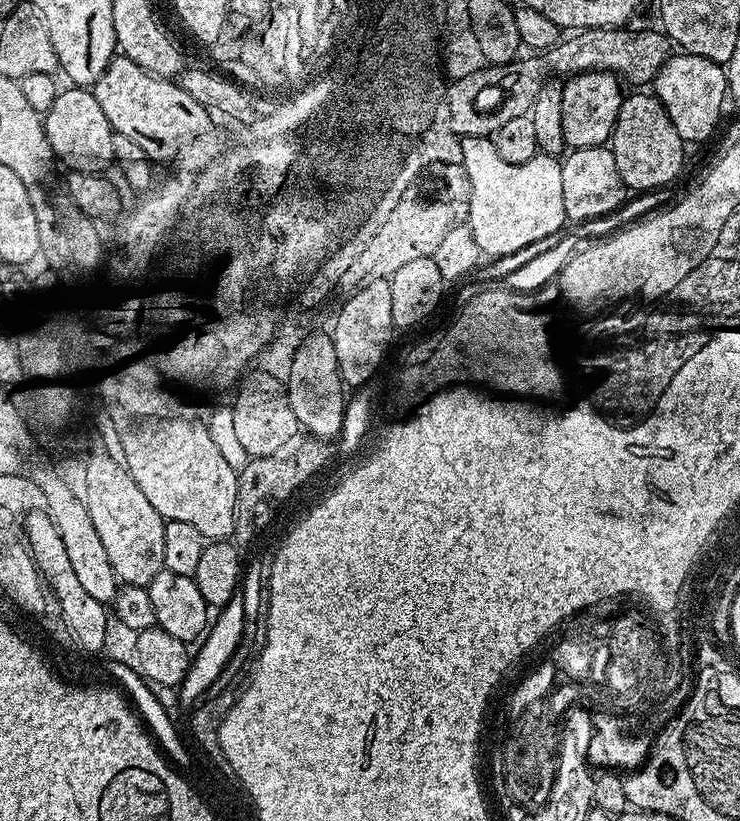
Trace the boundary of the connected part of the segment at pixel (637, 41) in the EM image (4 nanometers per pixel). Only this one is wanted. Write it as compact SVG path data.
M585 28L579 34L573 35L576 36L573 40L565 39L559 46L551 49L552 64L563 74L597 70L611 72L621 81L629 80L632 84L655 81L656 71L670 55L670 41L660 30L631 32L629 28Z

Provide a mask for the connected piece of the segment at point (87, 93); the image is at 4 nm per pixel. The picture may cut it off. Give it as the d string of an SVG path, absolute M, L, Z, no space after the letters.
M68 86L68 89L57 95L54 106L43 113L46 138L52 147L53 157L57 161L64 160L65 169L73 172L100 174L103 168L112 168L116 159L114 138L110 122L106 122L106 114L102 106L98 106L95 91L79 86Z

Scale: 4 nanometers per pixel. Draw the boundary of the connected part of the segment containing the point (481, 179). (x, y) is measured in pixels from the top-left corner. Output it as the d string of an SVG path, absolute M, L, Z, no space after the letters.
M465 136L460 144L464 151L464 168L470 180L470 186L466 190L468 202L466 223L472 229L480 251L485 257L495 258L514 254L514 250L522 250L542 238L557 235L556 231L566 224L562 206L561 161L557 157L538 154L530 158L530 162L511 164L498 158L495 143L489 137Z

